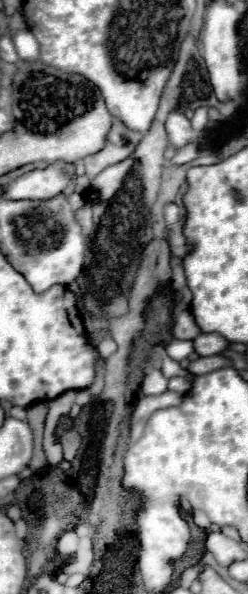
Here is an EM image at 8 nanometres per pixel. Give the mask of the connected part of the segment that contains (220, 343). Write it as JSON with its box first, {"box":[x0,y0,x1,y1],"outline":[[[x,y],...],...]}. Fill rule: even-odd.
{"box":[194,333,228,355],"outline":[[[200,333],[194,341],[194,353],[198,355],[218,355],[228,347],[228,341],[218,333]]]}

